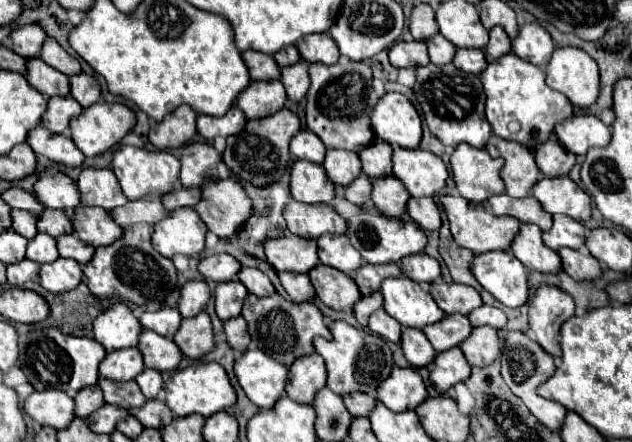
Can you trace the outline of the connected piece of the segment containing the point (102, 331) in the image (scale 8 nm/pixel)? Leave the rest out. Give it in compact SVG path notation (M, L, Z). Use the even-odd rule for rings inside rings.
M115 304L93 322L93 332L95 340L103 344L107 352L115 352L135 348L139 344L143 326L139 324L139 318L133 316L131 308L125 304Z

